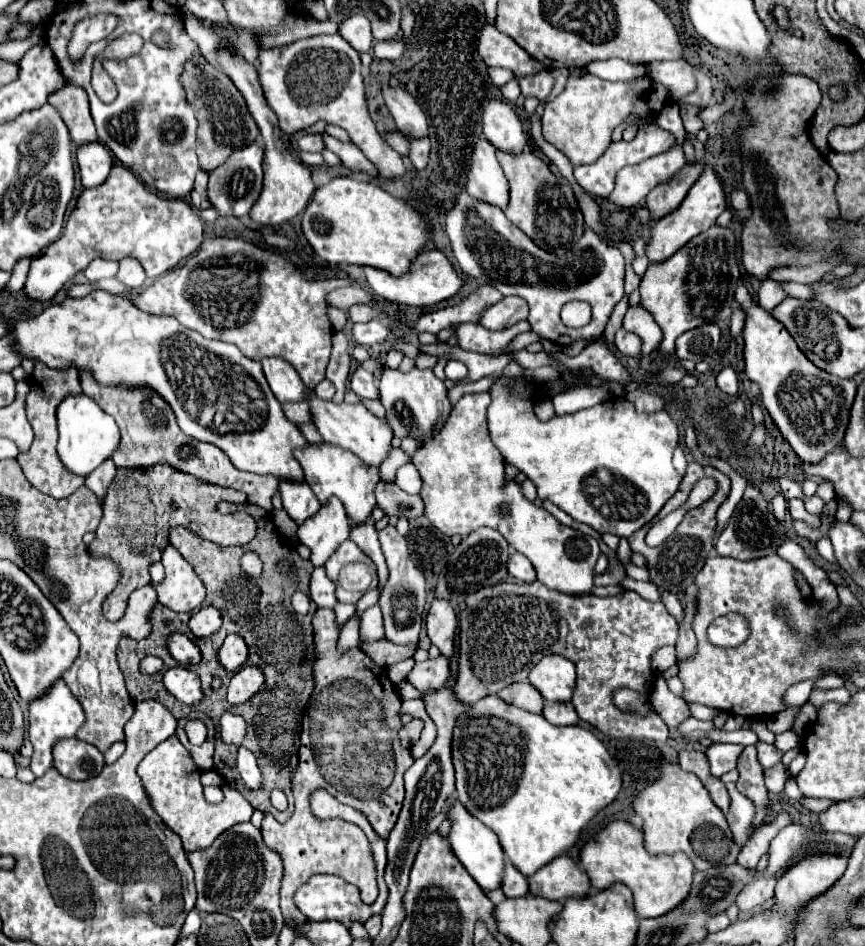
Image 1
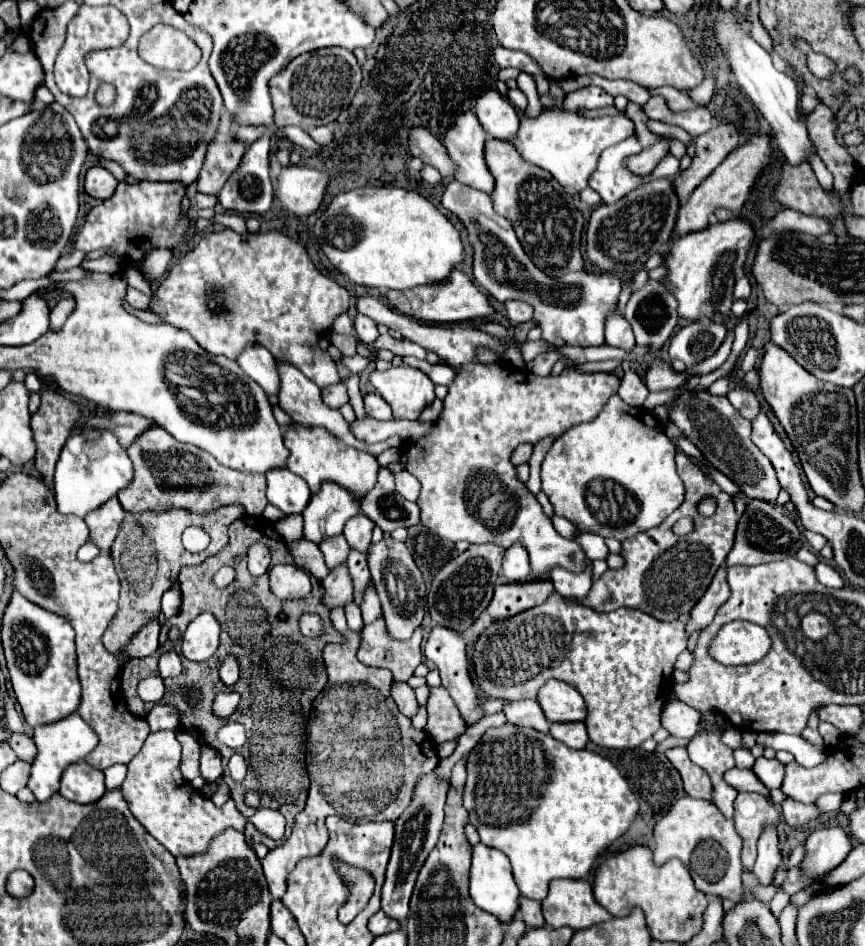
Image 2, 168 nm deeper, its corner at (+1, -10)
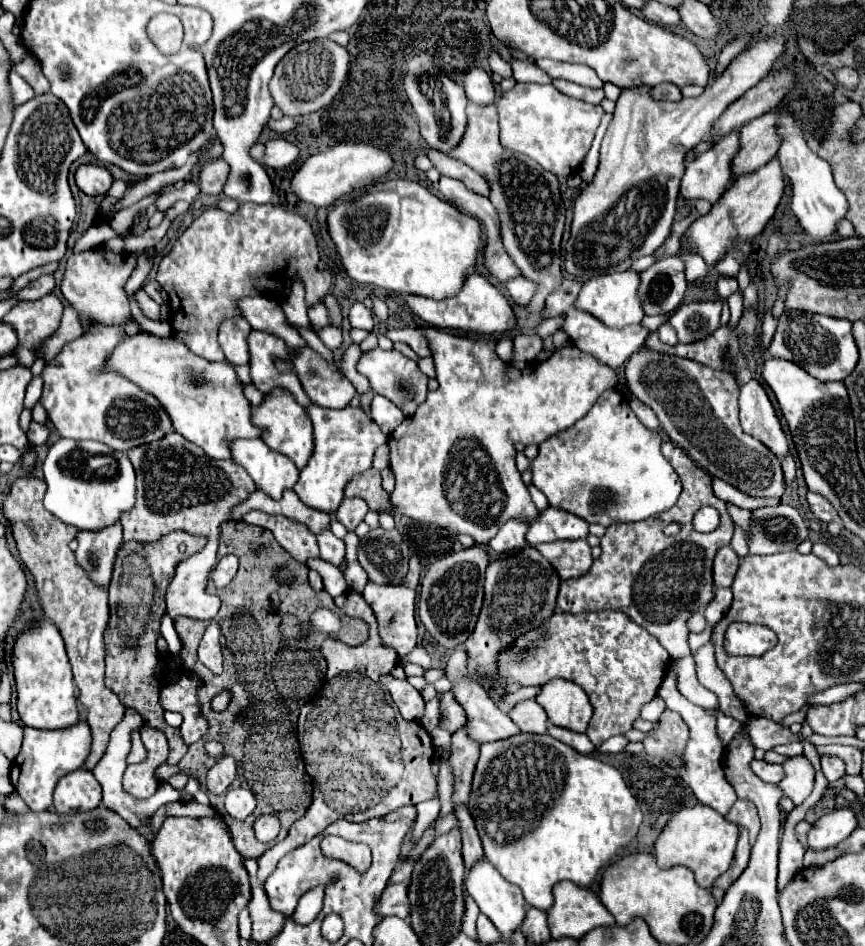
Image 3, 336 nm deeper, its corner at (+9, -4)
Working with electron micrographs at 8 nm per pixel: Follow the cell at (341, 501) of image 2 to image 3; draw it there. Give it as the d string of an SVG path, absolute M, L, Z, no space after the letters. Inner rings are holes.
M310 404L306 406L306 414L310 416L314 426L314 450L308 458L308 464L300 470L294 492L304 504L324 512L332 512L340 506L348 480L372 466L374 450L388 438L382 434L378 424L374 424L374 420L360 408L348 406L342 410L328 410Z

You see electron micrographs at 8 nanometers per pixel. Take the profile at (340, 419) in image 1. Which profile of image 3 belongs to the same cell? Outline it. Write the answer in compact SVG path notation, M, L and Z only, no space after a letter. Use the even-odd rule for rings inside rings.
M252 330L246 340L248 340L248 348L250 348L250 378L252 378L252 384L262 394L272 392L276 386L282 386L298 400L298 404L308 406L310 400L308 400L306 392L302 390L298 376L294 372L280 374L274 368L276 356L278 358L288 356L286 344L278 336L272 336L268 332L258 332L258 330Z

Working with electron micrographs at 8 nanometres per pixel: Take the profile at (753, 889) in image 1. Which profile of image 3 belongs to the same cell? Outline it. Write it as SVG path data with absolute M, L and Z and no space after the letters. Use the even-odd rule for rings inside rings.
M736 800L726 818L730 822L746 828L748 834L750 834L750 842L754 844L754 840L758 836L758 830L760 830L760 818L758 818L758 812L756 812L754 804L750 804L750 800Z

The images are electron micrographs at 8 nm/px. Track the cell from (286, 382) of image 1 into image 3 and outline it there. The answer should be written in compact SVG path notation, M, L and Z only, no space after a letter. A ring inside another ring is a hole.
M236 316L234 320L222 320L218 326L218 342L226 354L226 360L232 364L248 364L248 348L246 336L250 332L250 324Z

